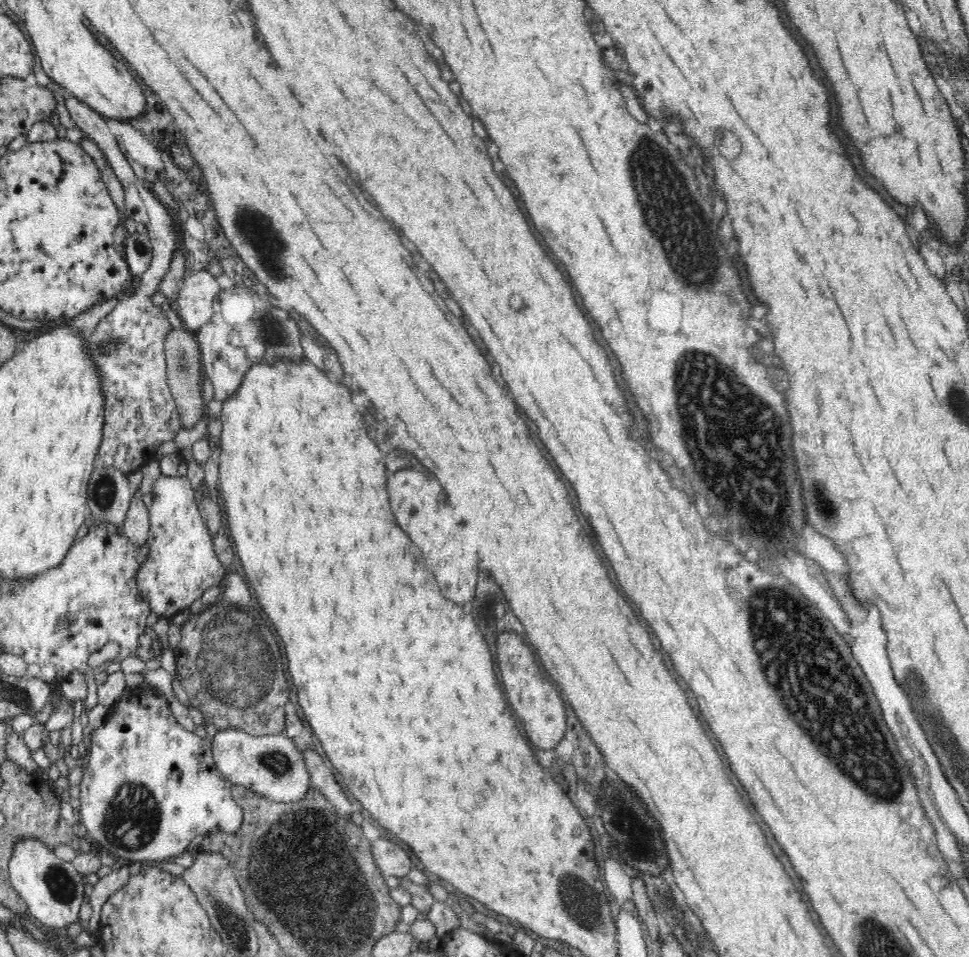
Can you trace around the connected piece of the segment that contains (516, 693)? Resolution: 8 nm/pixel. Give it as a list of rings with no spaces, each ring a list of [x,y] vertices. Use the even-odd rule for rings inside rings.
[[[502,634],[500,636],[502,650],[498,654],[498,670],[500,670],[500,680],[504,684],[506,698],[514,710],[515,716],[520,718],[526,736],[530,742],[542,750],[552,750],[564,734],[566,734],[566,712],[564,702],[560,698],[558,690],[554,688],[552,682],[544,676],[540,666],[536,664],[534,654],[530,648],[522,641],[517,634]]]

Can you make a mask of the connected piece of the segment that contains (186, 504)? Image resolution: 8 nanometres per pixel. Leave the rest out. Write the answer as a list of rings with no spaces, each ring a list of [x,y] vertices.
[[[161,474],[153,485],[152,504],[148,508],[150,558],[140,568],[138,587],[158,618],[172,619],[201,598],[204,590],[220,586],[228,574],[217,557],[213,536],[194,500],[194,489],[187,477]]]

